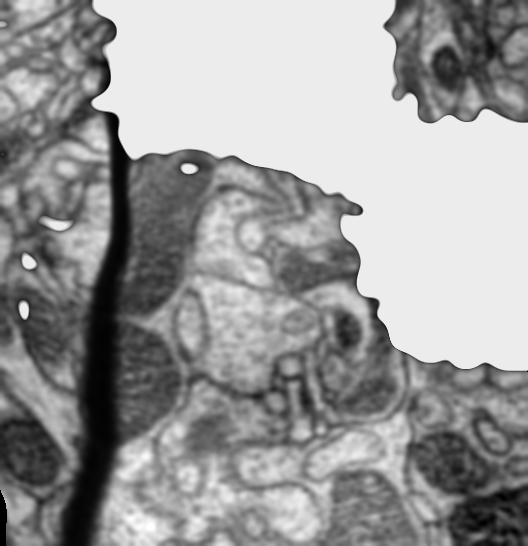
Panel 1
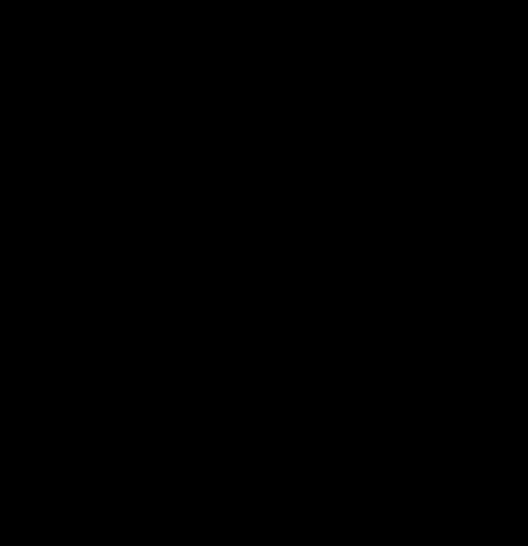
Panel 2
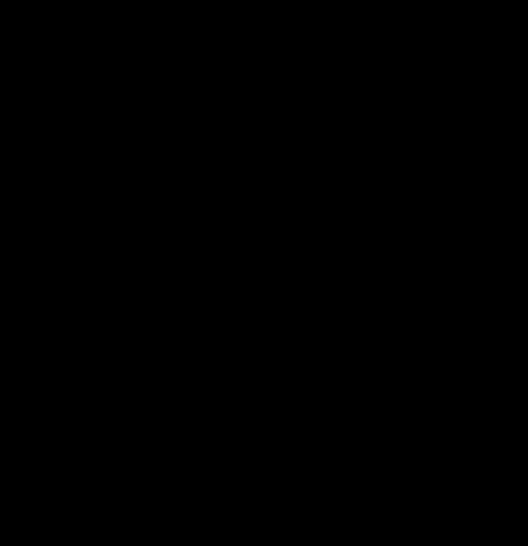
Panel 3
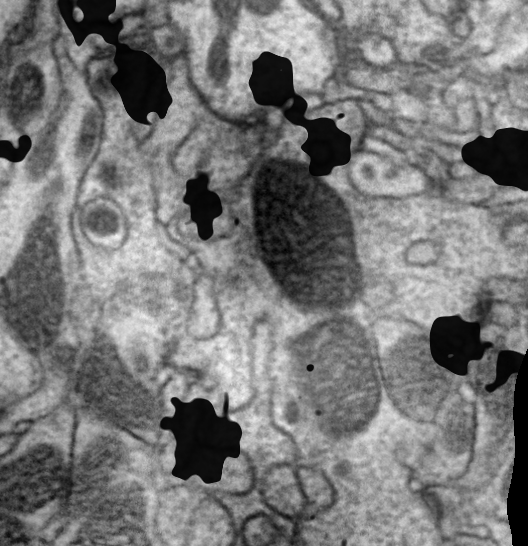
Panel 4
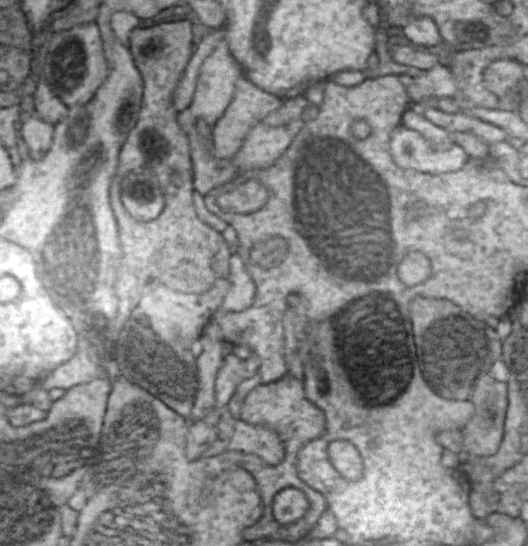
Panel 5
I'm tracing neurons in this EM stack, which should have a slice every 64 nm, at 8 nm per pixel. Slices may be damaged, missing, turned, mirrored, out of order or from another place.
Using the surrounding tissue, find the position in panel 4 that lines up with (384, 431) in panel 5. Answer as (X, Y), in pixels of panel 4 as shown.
(352, 455)

